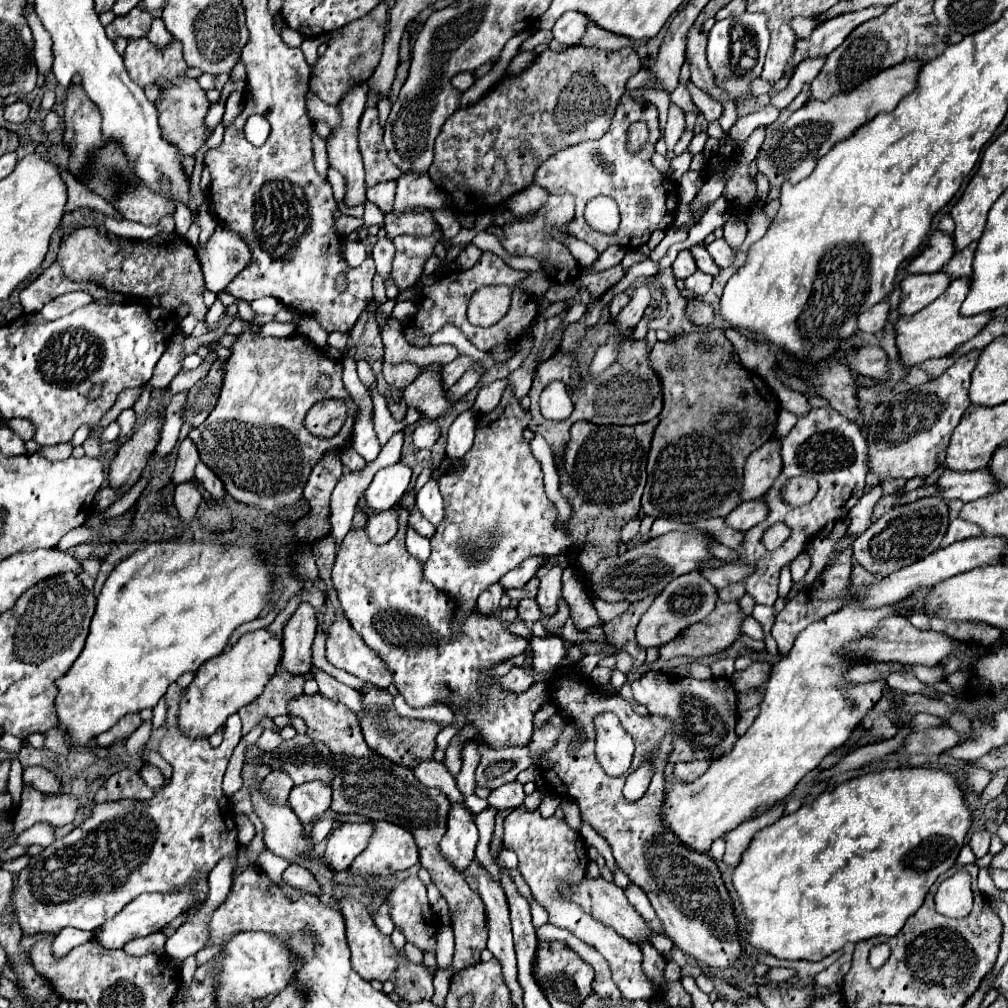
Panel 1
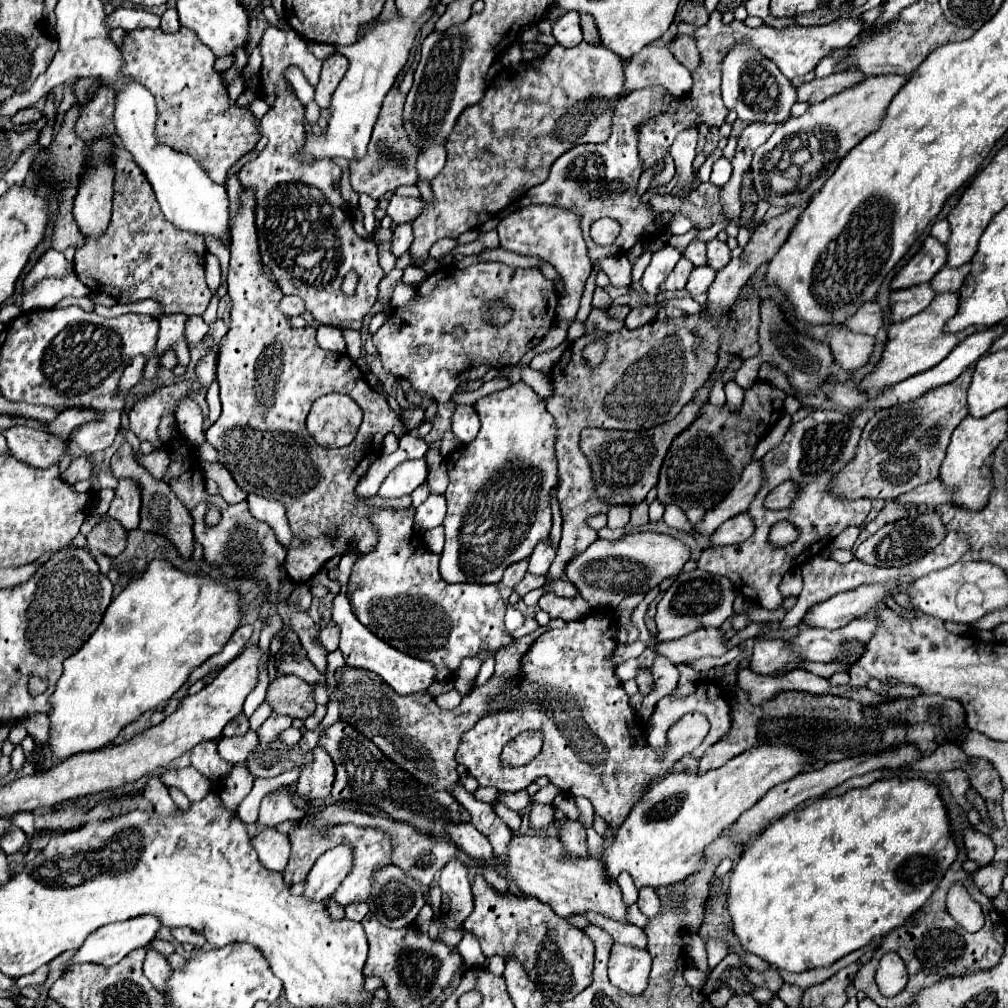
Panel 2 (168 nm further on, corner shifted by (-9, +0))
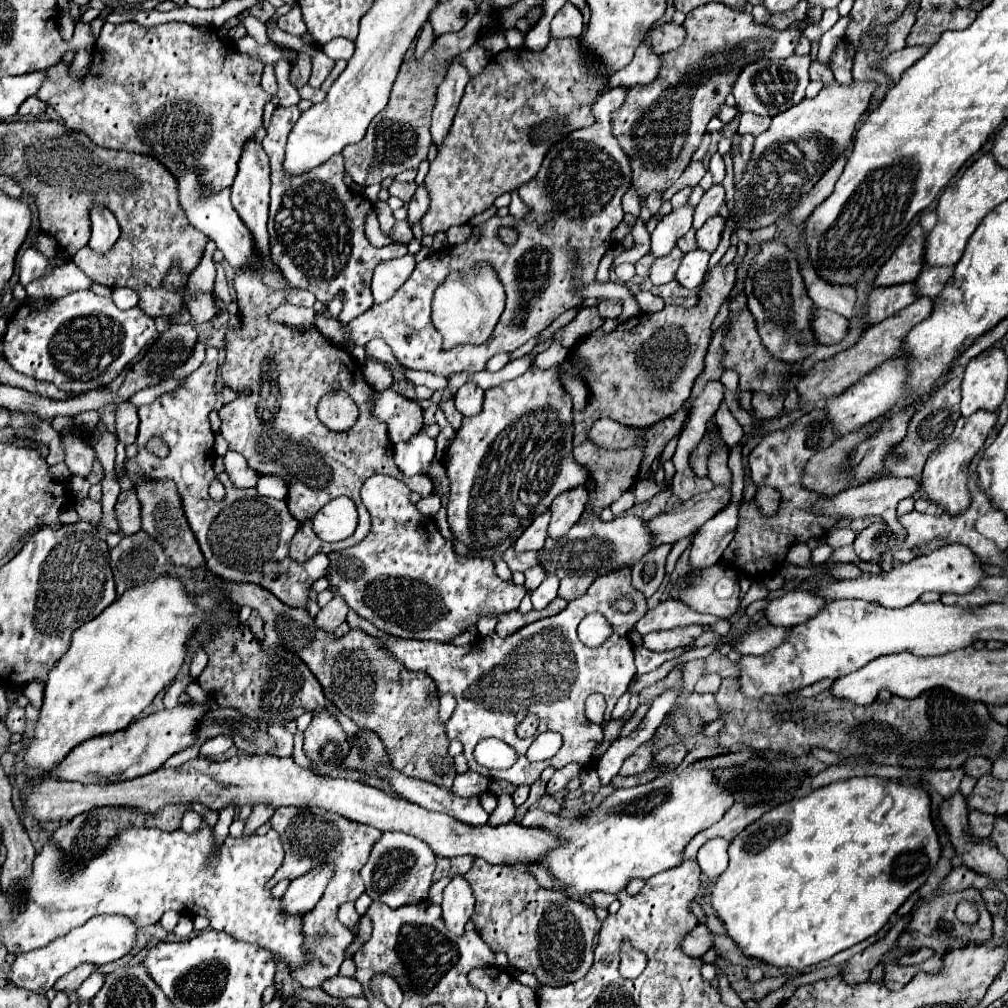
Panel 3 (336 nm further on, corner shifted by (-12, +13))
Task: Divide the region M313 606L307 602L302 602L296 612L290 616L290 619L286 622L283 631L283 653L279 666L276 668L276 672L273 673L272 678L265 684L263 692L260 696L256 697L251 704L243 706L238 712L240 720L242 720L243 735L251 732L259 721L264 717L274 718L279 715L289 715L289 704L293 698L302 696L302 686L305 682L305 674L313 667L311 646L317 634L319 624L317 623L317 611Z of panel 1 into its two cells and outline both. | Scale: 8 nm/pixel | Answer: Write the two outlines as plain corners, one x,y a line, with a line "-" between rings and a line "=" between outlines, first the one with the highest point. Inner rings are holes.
302,602
283,629
280,665
292,676
305,676
313,667
311,646
320,626
314,609
307,602
=
279,664
260,696
240,708
238,716
242,720
241,733
245,735
251,732
266,716
274,718
282,714
289,715
289,704
293,698
302,696
304,682
304,676
292,676

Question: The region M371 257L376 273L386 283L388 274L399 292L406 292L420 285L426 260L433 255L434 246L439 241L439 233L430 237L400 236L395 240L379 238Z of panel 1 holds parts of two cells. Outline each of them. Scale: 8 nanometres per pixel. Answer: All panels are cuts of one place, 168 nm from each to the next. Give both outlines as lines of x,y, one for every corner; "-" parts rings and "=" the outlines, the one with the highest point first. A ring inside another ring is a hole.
439,233
430,237
400,236
393,240
395,254
391,277
399,292
406,292
420,285
426,260
433,255
=
388,237
379,238
371,257
375,264
376,273
382,277
382,281
386,283
388,274
391,274
391,265
395,254
395,246
393,241

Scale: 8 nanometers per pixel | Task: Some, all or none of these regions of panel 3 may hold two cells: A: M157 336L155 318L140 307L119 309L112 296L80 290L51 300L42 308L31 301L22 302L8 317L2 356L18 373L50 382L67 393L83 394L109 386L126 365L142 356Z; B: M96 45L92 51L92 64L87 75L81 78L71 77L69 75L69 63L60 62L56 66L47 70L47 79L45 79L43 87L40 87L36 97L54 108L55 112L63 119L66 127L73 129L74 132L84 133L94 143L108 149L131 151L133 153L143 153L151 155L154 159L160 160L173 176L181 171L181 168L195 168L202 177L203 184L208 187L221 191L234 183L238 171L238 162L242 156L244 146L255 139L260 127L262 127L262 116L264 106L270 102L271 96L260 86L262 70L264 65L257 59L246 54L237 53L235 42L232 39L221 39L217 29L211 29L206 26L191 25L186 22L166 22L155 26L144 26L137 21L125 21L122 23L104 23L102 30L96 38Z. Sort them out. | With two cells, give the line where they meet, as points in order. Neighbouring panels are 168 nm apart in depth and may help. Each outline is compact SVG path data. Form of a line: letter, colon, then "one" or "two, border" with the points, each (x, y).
A: one
B: one

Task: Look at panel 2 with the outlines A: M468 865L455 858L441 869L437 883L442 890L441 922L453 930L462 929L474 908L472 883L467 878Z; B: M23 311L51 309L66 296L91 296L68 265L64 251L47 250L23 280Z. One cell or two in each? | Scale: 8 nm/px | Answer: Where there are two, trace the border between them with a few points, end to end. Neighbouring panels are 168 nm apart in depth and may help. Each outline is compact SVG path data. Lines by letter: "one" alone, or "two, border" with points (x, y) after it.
A: one
B: two, border (72, 273), (61, 277), (44, 277), (24, 291)

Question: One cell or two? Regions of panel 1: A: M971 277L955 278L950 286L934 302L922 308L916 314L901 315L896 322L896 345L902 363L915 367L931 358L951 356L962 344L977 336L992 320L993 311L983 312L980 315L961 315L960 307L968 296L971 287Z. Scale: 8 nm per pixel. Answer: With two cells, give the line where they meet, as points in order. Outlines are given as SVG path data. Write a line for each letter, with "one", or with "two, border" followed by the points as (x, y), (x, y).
A: one

